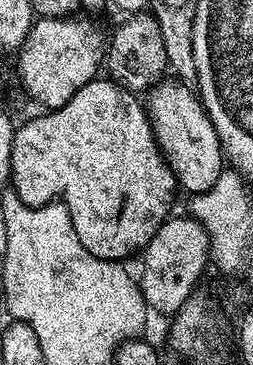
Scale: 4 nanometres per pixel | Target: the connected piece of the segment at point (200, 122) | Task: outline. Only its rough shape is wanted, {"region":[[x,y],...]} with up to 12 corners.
{"region":[[179,79],[147,90],[156,146],[185,194],[226,168],[214,123]]}

